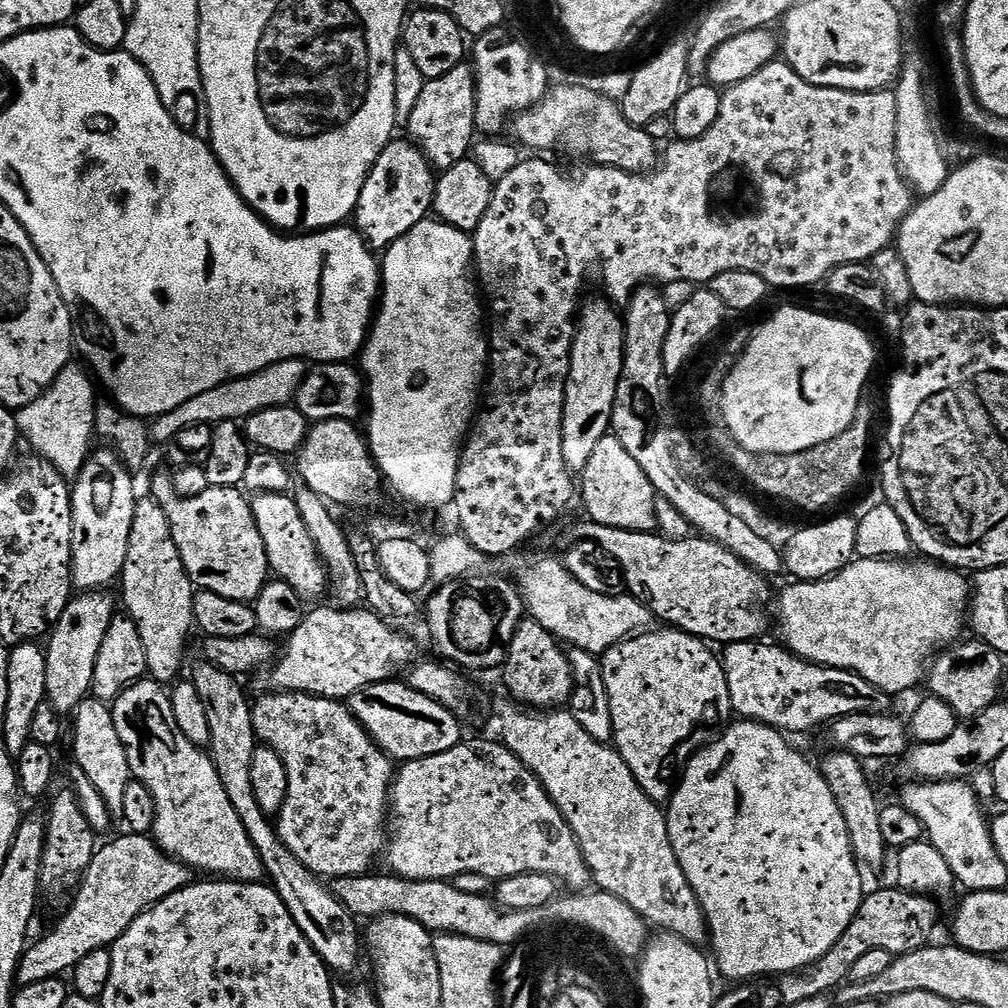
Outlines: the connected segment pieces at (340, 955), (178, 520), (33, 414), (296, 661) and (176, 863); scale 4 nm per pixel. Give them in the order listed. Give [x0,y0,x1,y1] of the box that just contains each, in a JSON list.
[[190,662,362,973],[150,471,270,601],[15,364,97,478],[270,606,416,702],[16,834,194,986]]

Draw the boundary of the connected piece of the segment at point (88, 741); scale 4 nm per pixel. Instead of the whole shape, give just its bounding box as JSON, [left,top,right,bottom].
[70,698,134,814]

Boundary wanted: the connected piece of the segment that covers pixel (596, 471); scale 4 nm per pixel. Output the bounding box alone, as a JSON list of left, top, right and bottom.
[578,434,657,533]

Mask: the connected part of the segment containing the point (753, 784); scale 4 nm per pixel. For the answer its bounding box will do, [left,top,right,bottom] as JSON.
[666,718,866,982]

